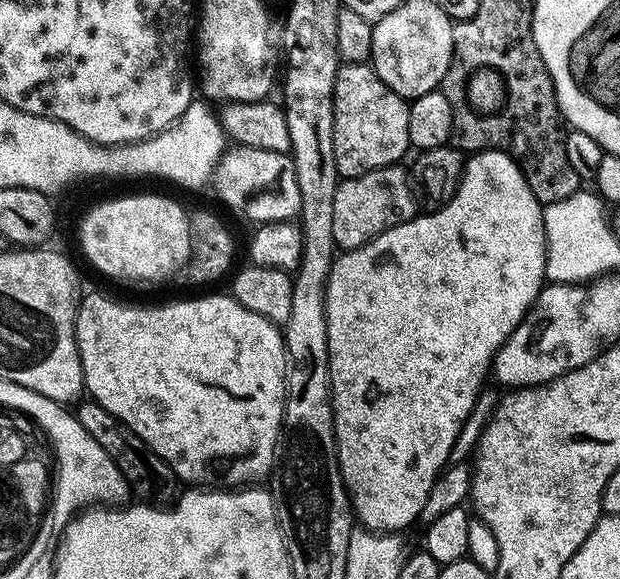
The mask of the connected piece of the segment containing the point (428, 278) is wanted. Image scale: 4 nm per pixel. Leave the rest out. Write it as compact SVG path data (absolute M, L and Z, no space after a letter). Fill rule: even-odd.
M497 150L475 152L465 158L454 191L450 202L440 206L435 213L426 213L423 217L421 214L413 221L404 221L359 249L347 252L340 261L335 260L330 267L330 278L326 280L326 334L330 356L330 405L334 409L334 448L338 450L338 472L342 475L353 516L357 520L359 517L363 521L359 522L367 530L393 534L419 520L429 489L434 486L439 471L450 461L453 443L474 406L482 368L493 362L498 348L526 318L526 312L537 301L544 285L544 249L540 244L540 222L544 209L532 195L518 165L506 153Z

